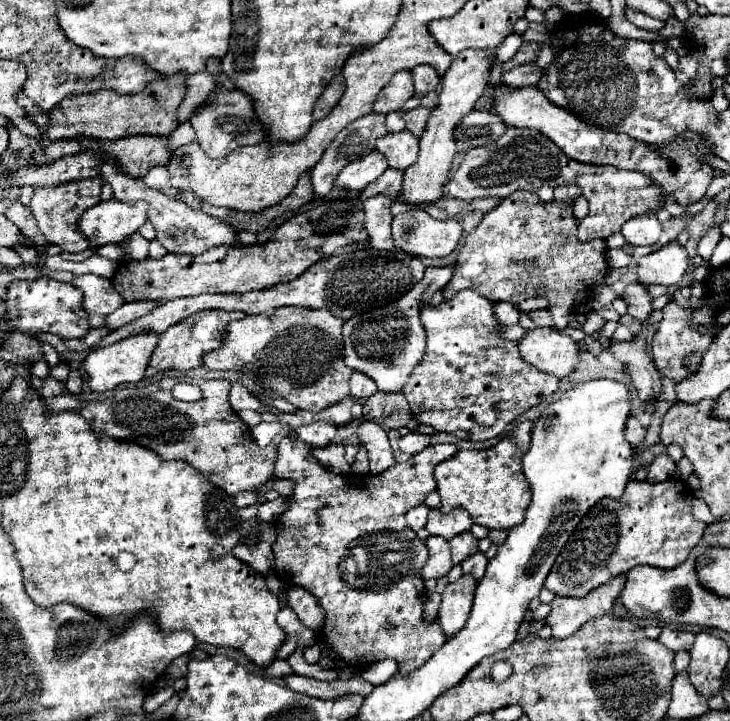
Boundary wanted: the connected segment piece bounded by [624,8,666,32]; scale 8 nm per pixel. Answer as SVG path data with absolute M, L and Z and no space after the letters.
M629 8L625 9L624 15L629 22L636 25L638 28L652 32L658 32L666 24L665 21L652 18L646 14L634 11Z

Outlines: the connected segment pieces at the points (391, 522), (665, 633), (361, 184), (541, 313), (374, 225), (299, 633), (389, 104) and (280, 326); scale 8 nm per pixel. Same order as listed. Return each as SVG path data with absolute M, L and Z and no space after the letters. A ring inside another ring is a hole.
M284 438L278 444L274 476L292 480L294 492L290 496L288 510L274 522L278 532L272 546L276 562L274 570L282 582L302 586L318 598L326 612L326 622L320 634L344 662L352 666L366 666L384 658L396 658L400 672L406 674L420 668L446 642L438 622L428 624L422 616L426 588L420 572L426 564L428 548L422 544L416 532L406 526L404 516L410 508L424 504L430 490L436 490L436 480L432 474L434 466L452 458L454 454L454 444L436 444L428 446L420 454L414 454L408 462L398 462L392 468L392 474L342 476L322 468L302 440L294 444L290 438Z
M662 628L662 634L658 638L658 642L662 642L668 650L672 652L688 652L694 644L694 634L686 632L686 630L670 630L670 628Z
M370 152L342 168L342 172L336 176L334 186L338 190L350 190L350 192L360 192L364 190L370 182L374 182L382 172L386 170L386 158L382 154Z
M532 310L528 316L536 322L536 326L552 326L552 316L548 310Z
M372 196L362 204L364 210L364 226L368 232L366 244L372 248L382 248L382 250L396 250L390 234L390 198L386 196Z
M284 606L277 614L277 623L286 634L286 642L278 650L278 659L287 659L290 654L296 652L296 648L305 648L316 643L316 632L310 628L304 628L298 616L290 606ZM305 635L305 645L304 645Z
M402 70L402 72L394 74L394 78L388 82L388 86L384 90L380 90L380 94L374 102L374 112L384 112L384 114L396 112L412 96L414 96L412 72Z
M282 306L268 316L246 316L226 326L224 344L204 354L204 366L242 372L300 410L320 412L348 396L352 370L342 362L342 324L328 310L292 306Z

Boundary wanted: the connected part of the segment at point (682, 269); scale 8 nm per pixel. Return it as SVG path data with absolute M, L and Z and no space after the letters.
M670 242L660 250L640 258L638 262L638 282L644 286L680 284L688 268L686 250L678 242Z

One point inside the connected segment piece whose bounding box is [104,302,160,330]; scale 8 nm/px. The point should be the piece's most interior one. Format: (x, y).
(126, 313)

